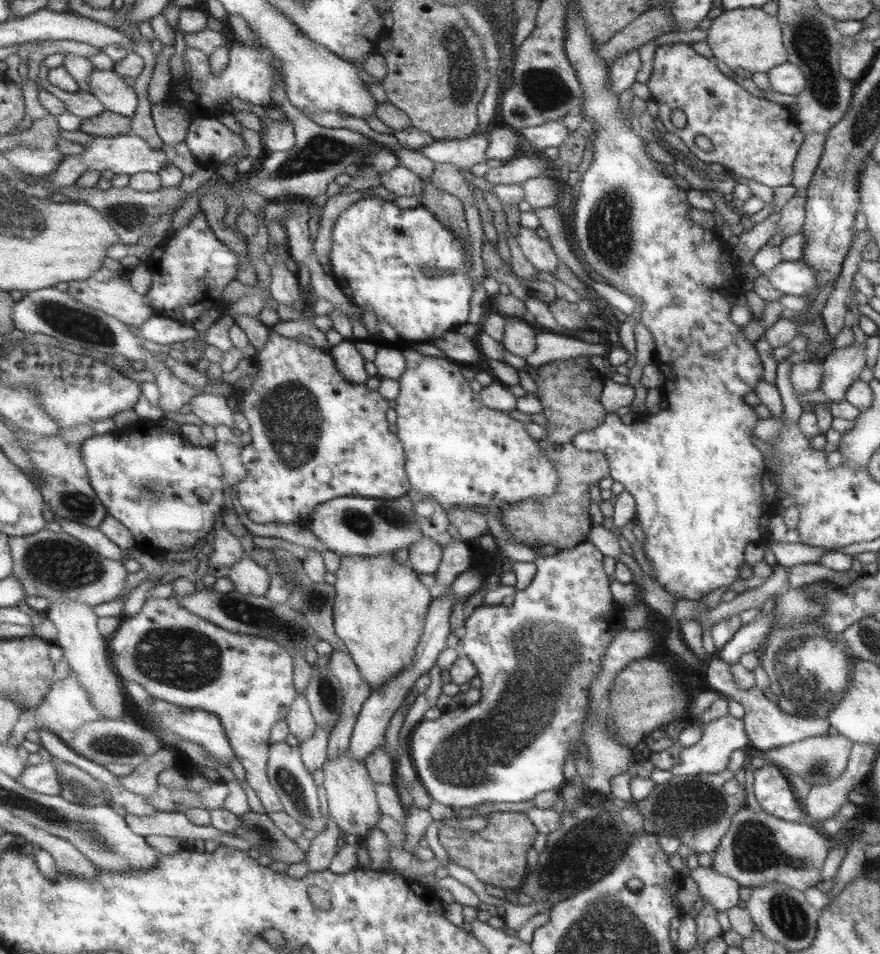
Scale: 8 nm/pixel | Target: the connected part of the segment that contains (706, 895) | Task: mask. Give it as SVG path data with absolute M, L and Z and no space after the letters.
M698 866L693 868L689 872L689 877L695 881L697 884L699 895L701 895L703 903L711 903L717 911L725 911L728 908L733 906L738 906L739 900L739 884L728 878L727 876L721 875L719 873L715 873L712 868L705 868L702 866Z

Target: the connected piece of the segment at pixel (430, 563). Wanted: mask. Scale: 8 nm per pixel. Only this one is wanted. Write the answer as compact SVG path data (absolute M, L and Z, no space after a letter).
M422 535L408 548L406 565L418 574L434 574L442 557L442 548L428 536Z

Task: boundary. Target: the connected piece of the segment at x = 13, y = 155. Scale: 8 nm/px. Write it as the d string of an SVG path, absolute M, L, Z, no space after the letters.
M23 144L23 147L3 151L3 156L21 172L35 177L49 177L59 167L64 155L56 149L42 150Z

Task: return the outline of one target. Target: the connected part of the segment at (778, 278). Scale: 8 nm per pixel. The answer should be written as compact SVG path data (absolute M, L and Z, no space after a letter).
M799 259L782 260L766 278L774 289L780 290L784 295L805 297L818 286L815 272L809 268L809 264Z

